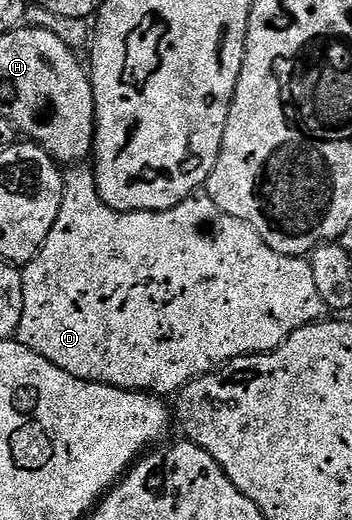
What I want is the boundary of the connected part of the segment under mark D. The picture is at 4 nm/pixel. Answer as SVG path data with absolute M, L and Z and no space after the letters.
M84 162L71 165L64 172L62 210L58 212L58 218L46 242L40 247L40 253L31 262L23 265L22 275L24 306L18 333L21 344L34 350L34 354L42 354L42 358L54 362L58 370L74 374L74 378L125 388L131 392L151 392L153 396L161 398L179 393L191 380L215 372L240 356L258 356L276 351L282 346L282 342L286 342L286 338L290 338L290 334L294 334L294 330L317 323L326 312L322 298L318 294L318 285L314 282L314 270L307 259L270 250L270 246L262 242L254 226L246 226L246 222L218 210L218 206L214 206L214 202L207 194L187 196L178 206L161 212L119 212L102 202L102 198L96 192L96 173Z

